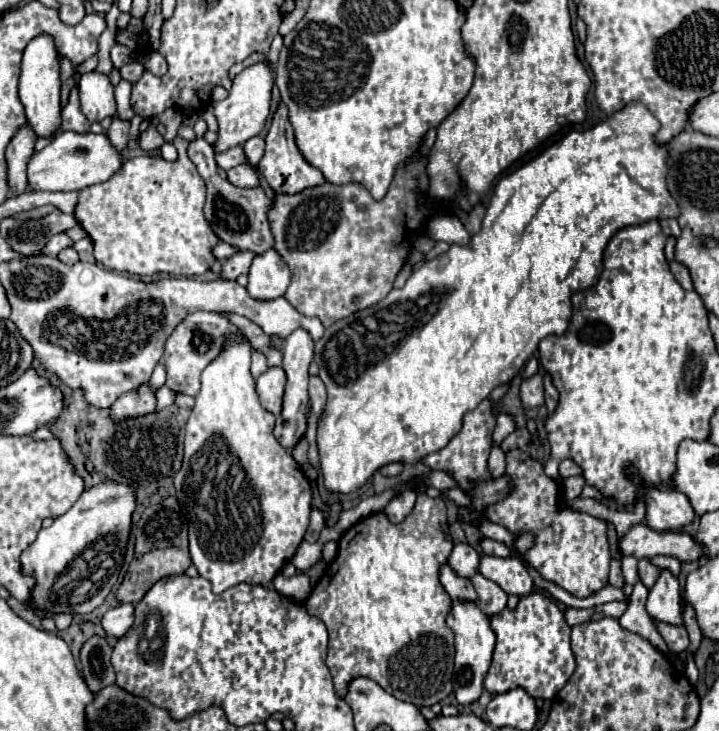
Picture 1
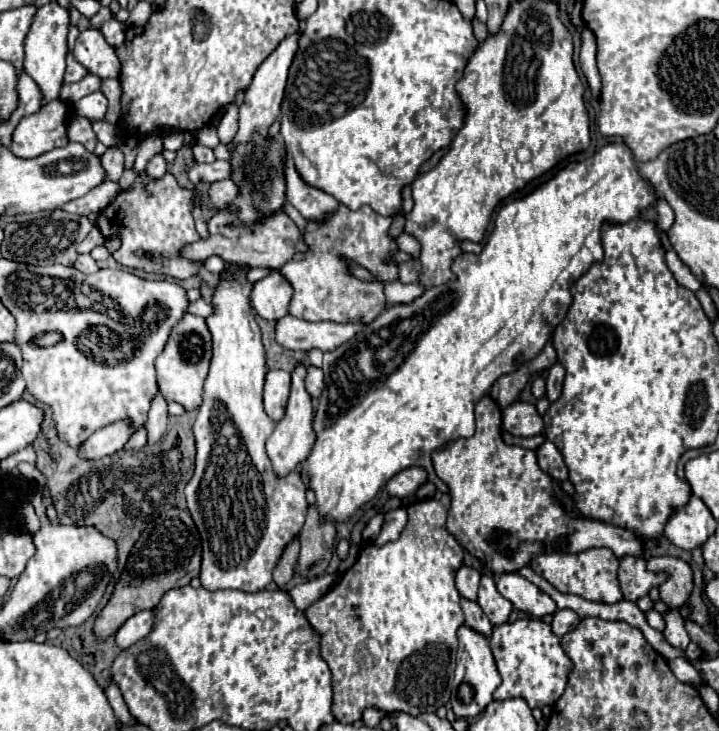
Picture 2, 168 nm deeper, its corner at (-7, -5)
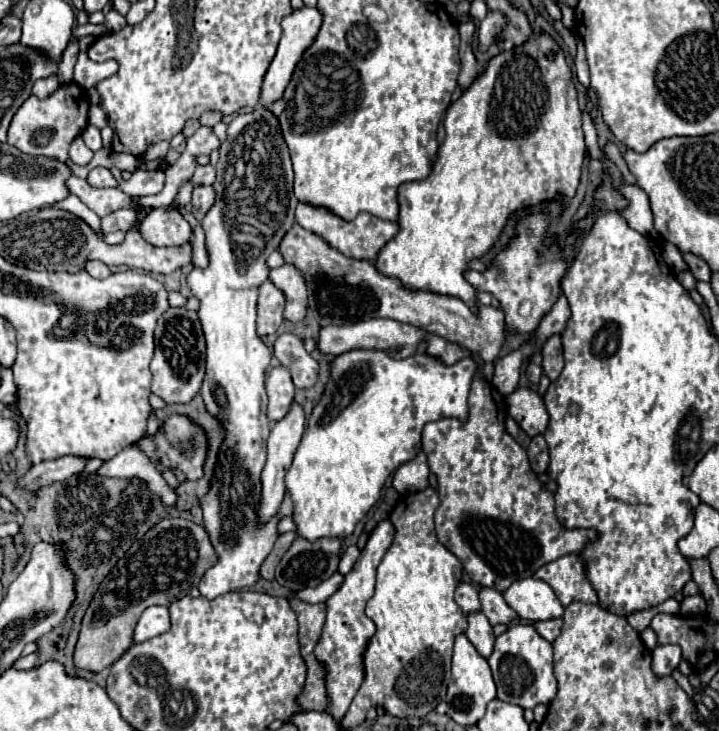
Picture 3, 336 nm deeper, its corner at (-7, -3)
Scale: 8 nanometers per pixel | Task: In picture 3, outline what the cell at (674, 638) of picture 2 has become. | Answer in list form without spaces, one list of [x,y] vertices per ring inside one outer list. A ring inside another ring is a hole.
[[[662,645],[662,647],[656,647],[652,651],[652,667],[654,667],[654,673],[656,675],[670,675],[672,669],[678,667],[682,659],[682,649],[680,645]]]

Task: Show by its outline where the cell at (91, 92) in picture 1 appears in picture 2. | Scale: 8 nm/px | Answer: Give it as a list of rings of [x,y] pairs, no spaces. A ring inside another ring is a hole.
[[[100,91],[90,93],[90,95],[86,95],[86,97],[82,97],[80,101],[74,103],[76,115],[86,117],[86,119],[90,119],[90,121],[100,121],[100,119],[104,119],[106,107],[108,107],[108,101],[106,101],[106,97],[104,97]]]

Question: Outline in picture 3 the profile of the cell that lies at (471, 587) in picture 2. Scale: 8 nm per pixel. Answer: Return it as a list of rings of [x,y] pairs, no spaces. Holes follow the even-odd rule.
[[[458,583],[456,587],[456,603],[464,613],[470,611],[480,611],[480,601],[478,601],[478,589],[472,583]]]

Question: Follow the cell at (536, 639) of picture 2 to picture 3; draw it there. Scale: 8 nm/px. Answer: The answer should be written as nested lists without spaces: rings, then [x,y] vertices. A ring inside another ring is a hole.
[[[530,623],[510,625],[500,637],[496,637],[494,651],[488,657],[488,663],[498,687],[500,701],[520,705],[522,709],[534,709],[540,703],[548,705],[556,697],[558,683],[554,677],[552,643],[540,637]]]

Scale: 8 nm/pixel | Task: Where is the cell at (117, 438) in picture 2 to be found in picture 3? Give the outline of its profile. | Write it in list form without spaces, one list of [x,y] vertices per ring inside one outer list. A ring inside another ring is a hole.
[[[64,455],[64,457],[54,459],[54,461],[42,461],[40,465],[34,465],[26,473],[24,479],[20,479],[20,487],[36,491],[36,489],[40,489],[44,485],[64,481],[64,479],[68,479],[72,475],[82,473],[88,461],[90,459],[78,457],[78,455]]]

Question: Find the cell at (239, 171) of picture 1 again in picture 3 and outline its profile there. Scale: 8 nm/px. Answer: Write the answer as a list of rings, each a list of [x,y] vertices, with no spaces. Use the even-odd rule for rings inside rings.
[[[202,185],[202,187],[194,187],[192,191],[192,215],[202,221],[204,215],[210,211],[210,207],[216,201],[216,191],[212,185]]]

